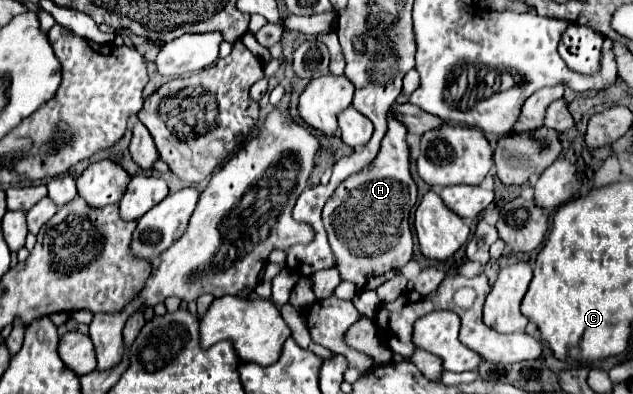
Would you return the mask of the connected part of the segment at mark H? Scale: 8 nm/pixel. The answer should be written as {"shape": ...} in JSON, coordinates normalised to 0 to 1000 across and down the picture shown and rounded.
{"shape":[[[615,289],[615,330],[602,355],[602,381],[596,406],[583,431],[570,431],[570,442],[558,442],[532,472],[526,497],[517,508],[510,528],[510,569],[520,594],[520,624],[529,650],[529,680],[542,711],[555,711],[558,721],[570,716],[573,706],[615,706],[633,695],[633,680],[652,650],[652,604],[646,584],[646,538],[659,513],[659,472],[646,437],[646,371],[640,360],[643,325]]]}

